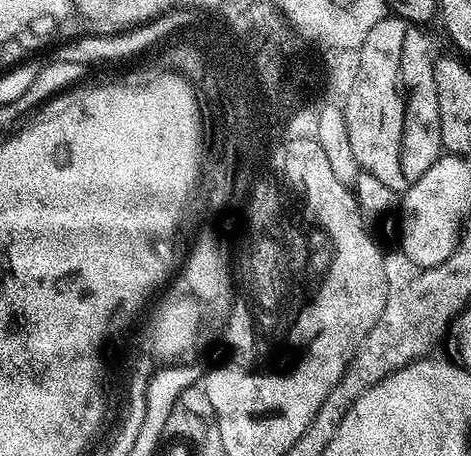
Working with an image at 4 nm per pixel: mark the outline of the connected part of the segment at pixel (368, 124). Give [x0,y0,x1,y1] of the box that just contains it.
[345,30,404,194]

